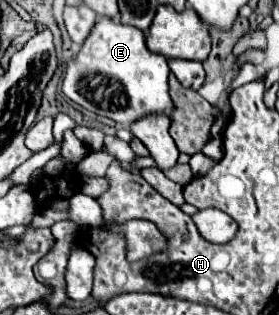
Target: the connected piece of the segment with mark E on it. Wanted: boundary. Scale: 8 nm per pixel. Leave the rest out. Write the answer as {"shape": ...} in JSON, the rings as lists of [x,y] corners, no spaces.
{"shape":[[[99,17],[79,53],[65,63],[61,91],[83,109],[129,125],[147,113],[171,115],[173,105],[167,77],[167,59],[147,49],[141,29],[109,17]]]}

